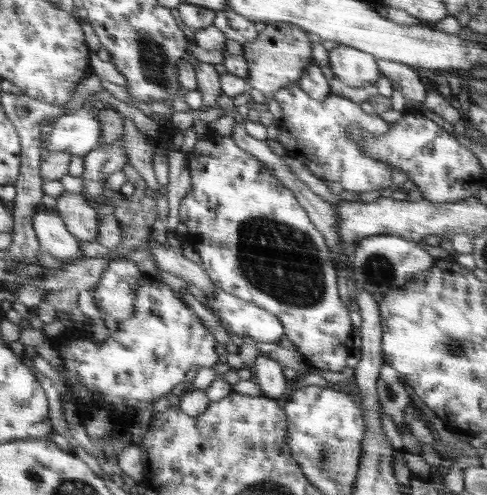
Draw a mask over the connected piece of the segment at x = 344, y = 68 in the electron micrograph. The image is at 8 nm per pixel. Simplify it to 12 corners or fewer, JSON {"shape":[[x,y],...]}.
{"shape":[[345,45],[329,51],[334,77],[349,87],[383,76],[373,55]]}

